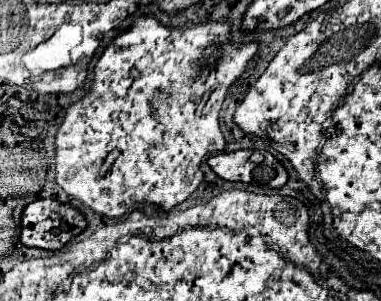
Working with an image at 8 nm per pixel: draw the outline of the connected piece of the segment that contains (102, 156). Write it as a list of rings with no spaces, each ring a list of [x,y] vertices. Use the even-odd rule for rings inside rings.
[[[138,16],[130,30],[112,40],[112,44],[118,46],[108,46],[106,58],[98,60],[90,94],[66,110],[66,118],[56,134],[58,186],[68,196],[78,198],[93,211],[108,218],[120,218],[138,204],[152,204],[162,208],[162,212],[168,212],[176,204],[184,202],[202,182],[202,160],[212,152],[224,150],[226,142],[220,132],[219,112],[230,84],[242,74],[258,50],[256,41],[244,43],[240,48],[229,46],[226,42],[226,24],[218,28],[198,24],[190,30],[176,30],[162,26],[154,16]],[[220,44],[225,44],[222,61],[216,69],[207,70],[212,68],[210,48]],[[130,124],[136,124],[131,135],[139,137],[118,141],[130,134]]]

